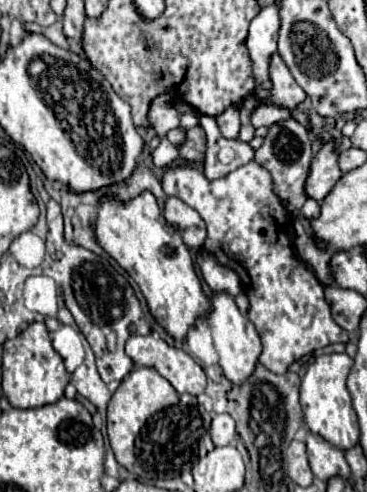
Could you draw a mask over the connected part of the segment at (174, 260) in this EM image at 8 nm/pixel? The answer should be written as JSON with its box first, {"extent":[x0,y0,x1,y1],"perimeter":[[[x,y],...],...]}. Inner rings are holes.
{"extent":[96,191,212,341],"perimeter":[[[146,191],[130,203],[116,203],[112,197],[106,197],[98,209],[96,239],[140,285],[152,317],[172,339],[184,341],[188,331],[212,311],[182,235],[166,223],[152,193]]]}

